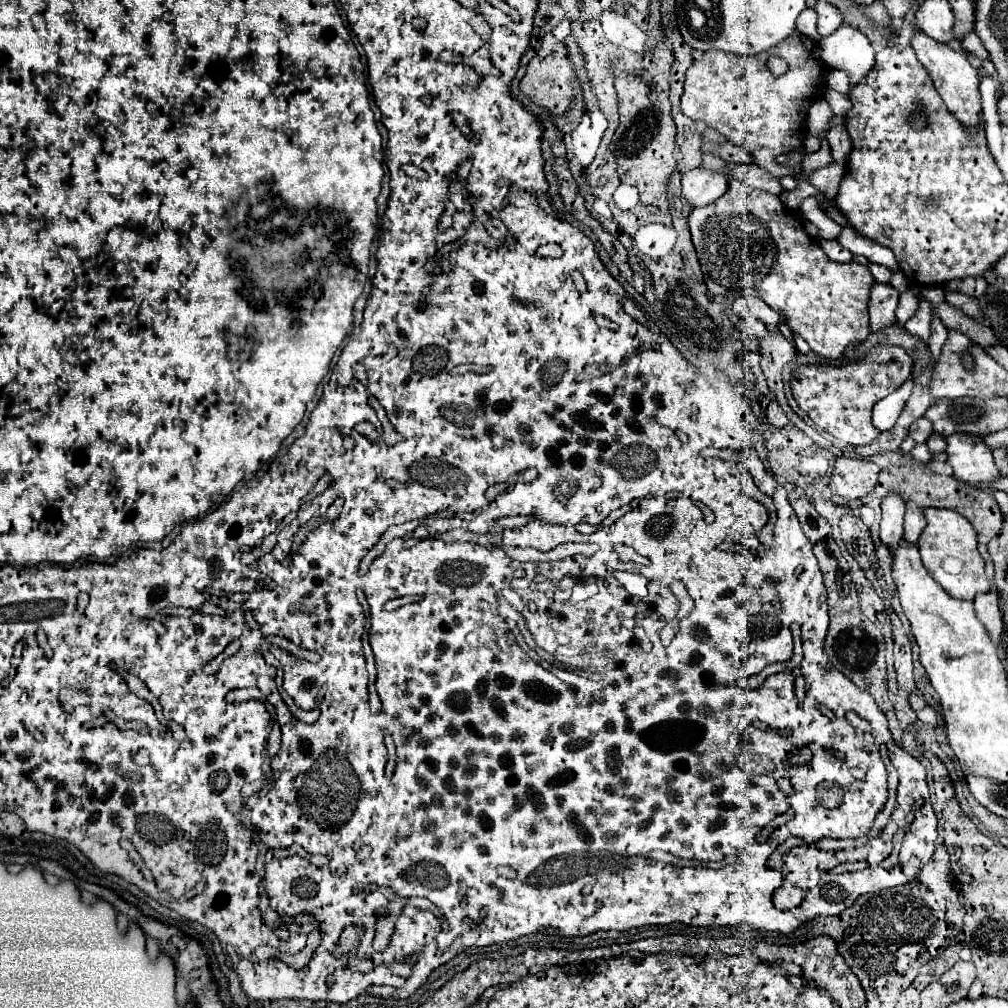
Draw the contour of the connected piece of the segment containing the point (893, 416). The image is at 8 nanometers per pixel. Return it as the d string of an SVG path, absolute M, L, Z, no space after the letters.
M910 374L908 380L896 392L892 392L890 396L886 396L884 400L880 400L874 406L872 424L878 432L886 432L896 424L900 412L904 410L904 404L908 400L908 396L912 394L912 388L914 388L914 374Z

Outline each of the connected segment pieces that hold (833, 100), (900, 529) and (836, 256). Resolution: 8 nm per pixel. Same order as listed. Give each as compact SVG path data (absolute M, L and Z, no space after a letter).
M826 90L826 100L830 102L834 114L846 114L850 110L850 106L852 106L850 98L846 94L836 92L836 90Z
M886 494L882 498L882 522L880 522L880 538L886 546L896 546L904 536L904 500L898 494Z
M828 240L828 242L822 242L822 248L826 250L826 254L832 258L832 260L840 260L840 262L848 262L852 258L852 254L848 250L844 250L836 240Z

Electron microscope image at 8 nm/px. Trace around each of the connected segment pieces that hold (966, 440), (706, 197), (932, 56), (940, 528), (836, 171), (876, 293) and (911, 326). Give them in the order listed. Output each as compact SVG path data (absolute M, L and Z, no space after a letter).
M952 434L946 438L948 464L954 468L954 478L980 488L982 482L992 482L998 478L998 468L992 458L992 450L984 444L982 436L976 434Z
M694 168L682 176L682 196L692 206L706 206L728 190L726 174Z
M916 30L914 38L912 38L912 48L918 56L918 60L922 62L922 66L928 70L928 74L934 80L936 90L940 92L940 96L944 98L946 106L952 110L952 114L966 126L966 128L974 128L980 122L980 76L976 72L976 68L968 62L966 54L962 54L960 50L954 50L952 46L946 46L942 42L934 42L932 38L926 38L926 34L922 34L920 30Z
M926 508L924 516L928 524L918 540L918 548L926 570L938 584L942 584L942 588L950 596L958 600L974 602L978 594L984 594L990 590L990 582L984 576L984 558L976 550L976 530L964 516L960 516L954 510Z
M834 162L830 166L824 166L824 168L818 168L814 172L810 172L806 178L810 184L814 184L828 200L834 198L834 194L838 194L838 186L840 186L840 180L842 180L842 174L844 174L844 166Z
M874 282L870 288L870 328L880 332L886 326L894 324L894 314L898 306L898 290L890 284Z
M922 298L922 308L906 322L906 328L908 328L908 332L912 330L916 336L920 336L920 340L928 340L930 338L930 320L932 320L930 302Z

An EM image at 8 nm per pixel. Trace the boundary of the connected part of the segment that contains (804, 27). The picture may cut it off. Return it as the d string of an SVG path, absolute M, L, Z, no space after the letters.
M806 8L800 16L798 16L798 22L796 22L796 30L802 32L804 36L820 42L822 36L818 36L816 32L816 12L812 8Z

